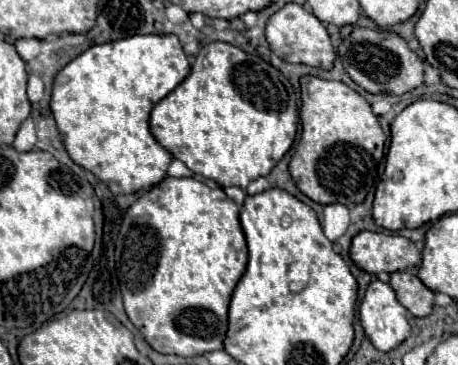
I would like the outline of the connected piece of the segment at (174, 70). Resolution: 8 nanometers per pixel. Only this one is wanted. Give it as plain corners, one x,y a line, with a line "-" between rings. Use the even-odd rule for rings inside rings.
133,35
103,45
93,45
67,63
55,77
51,93
51,113
57,121
69,157
87,171
93,171
115,195
137,193
165,179
171,153
161,147
149,129
151,109
171,93
191,71
187,55
177,35

